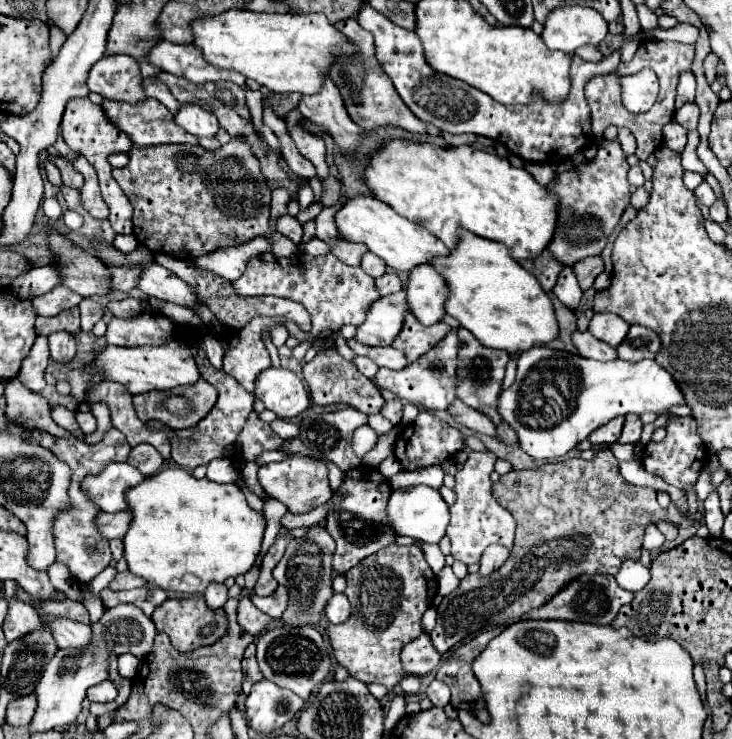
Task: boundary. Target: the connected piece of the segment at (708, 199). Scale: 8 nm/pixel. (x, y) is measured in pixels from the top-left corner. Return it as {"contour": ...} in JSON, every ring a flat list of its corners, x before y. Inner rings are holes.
{"contour":[[705,182,695,190,695,196,697,196,697,200,699,200,701,204,705,204,705,206,713,206,713,204,715,204,715,194,713,194,713,190,711,190]]}

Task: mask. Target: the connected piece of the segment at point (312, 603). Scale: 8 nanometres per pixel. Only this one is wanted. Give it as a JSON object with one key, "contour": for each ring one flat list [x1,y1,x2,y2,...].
{"contour":[[323,524,311,526,303,538,291,540,287,544,285,556,281,558,279,566,273,570,275,580,289,590,289,608,283,614,285,624,289,624,289,626,321,624,323,608,329,602,329,598,333,596,333,588,331,588,333,552,335,552,335,542]]}

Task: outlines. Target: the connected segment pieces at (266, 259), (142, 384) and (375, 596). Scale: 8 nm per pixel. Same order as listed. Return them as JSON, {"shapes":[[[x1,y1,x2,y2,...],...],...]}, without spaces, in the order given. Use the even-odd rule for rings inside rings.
{"shapes":[[[271,252,259,254,249,260,245,274,233,282,233,288,241,296,281,296,305,306,311,316,311,332,299,332,299,340,315,340,321,330,331,328,337,330,345,324,359,326,365,320,367,308,375,300,379,300,379,292,375,282,363,268,353,268,343,264,337,256,307,256,307,254,293,254,291,258,277,258]],[[173,340,165,346,139,346,139,348,119,348,119,346,107,346,105,352,99,354,97,360,93,360,91,366,87,366,93,374,103,372,105,380,115,380,123,384,133,396,135,394,147,394,147,392,167,392,177,386,191,386,195,384,201,374,197,370,195,358,191,348,181,342]],[[397,544,361,560,345,578,345,596,351,602,351,616,343,624,325,628,333,656,353,678,365,684,377,682,393,690,405,676,399,660,401,648,415,640,415,636,421,636,423,630,419,622,437,594,437,578,417,546]]]}

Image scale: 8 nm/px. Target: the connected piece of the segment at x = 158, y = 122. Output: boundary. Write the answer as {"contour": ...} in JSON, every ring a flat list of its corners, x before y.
{"contour":[[149,98,141,104,125,104,125,102,113,102,113,100,105,100,103,104,103,110,107,112,109,120,119,128,123,130,135,146,157,146,157,144,198,144,198,140,195,136,183,132,183,128,179,128,173,120,173,114,161,104,157,102,155,98]]}

